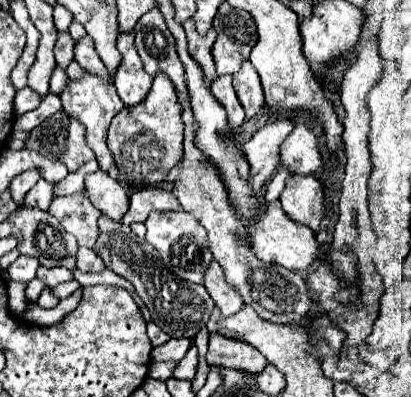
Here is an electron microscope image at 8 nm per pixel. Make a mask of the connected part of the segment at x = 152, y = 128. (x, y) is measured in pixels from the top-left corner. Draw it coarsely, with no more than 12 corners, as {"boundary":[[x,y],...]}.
{"boundary":[[157,73],[147,99],[113,117],[119,181],[167,181],[183,159],[181,105]]}

